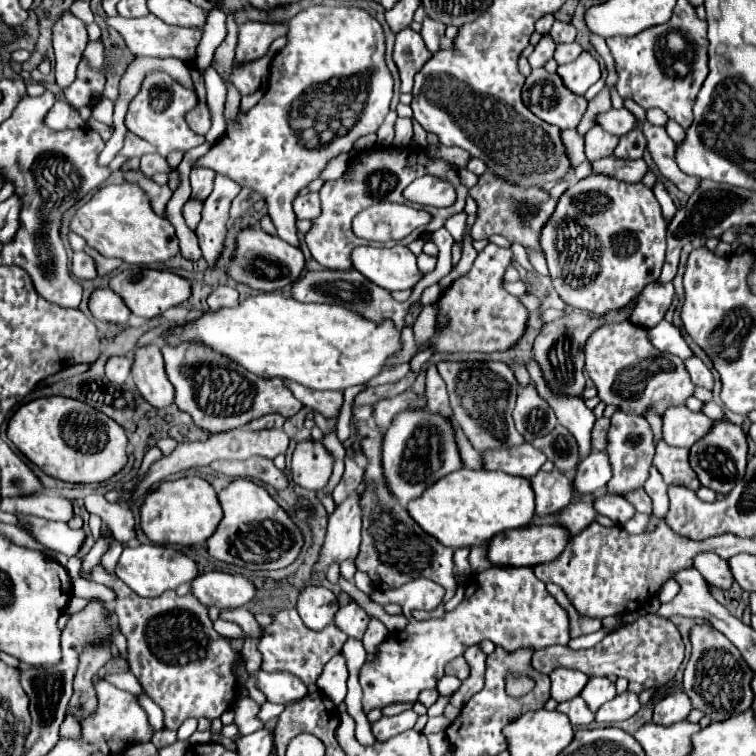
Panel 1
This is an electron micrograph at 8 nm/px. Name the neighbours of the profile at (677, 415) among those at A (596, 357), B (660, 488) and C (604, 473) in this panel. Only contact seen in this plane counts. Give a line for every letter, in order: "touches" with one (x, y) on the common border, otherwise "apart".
A: touches (672, 406)
B: apart
C: apart

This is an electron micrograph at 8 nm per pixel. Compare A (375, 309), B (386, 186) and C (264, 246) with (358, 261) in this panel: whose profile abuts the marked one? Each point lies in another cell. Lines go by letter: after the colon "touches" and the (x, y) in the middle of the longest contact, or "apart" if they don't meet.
A: touches (371, 281)
B: touches (353, 250)
C: apart

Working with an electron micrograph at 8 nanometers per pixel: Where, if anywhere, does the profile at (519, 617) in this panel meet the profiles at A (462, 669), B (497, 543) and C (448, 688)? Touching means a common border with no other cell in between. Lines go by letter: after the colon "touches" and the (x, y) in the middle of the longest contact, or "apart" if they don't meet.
A: touches (449, 662)
B: touches (514, 566)
C: touches (437, 680)

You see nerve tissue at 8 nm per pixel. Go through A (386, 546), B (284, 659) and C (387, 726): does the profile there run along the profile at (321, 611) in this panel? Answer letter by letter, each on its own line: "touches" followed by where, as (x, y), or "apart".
A: apart
B: touches (306, 625)
C: apart

